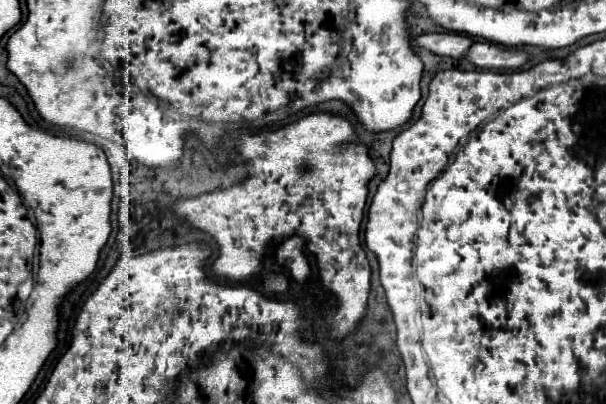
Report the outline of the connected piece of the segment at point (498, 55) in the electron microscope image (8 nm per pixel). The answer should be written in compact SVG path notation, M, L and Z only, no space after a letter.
M476 42L468 52L468 62L478 68L496 68L496 70L510 70L520 68L526 64L528 54L516 48L504 48L492 42Z

